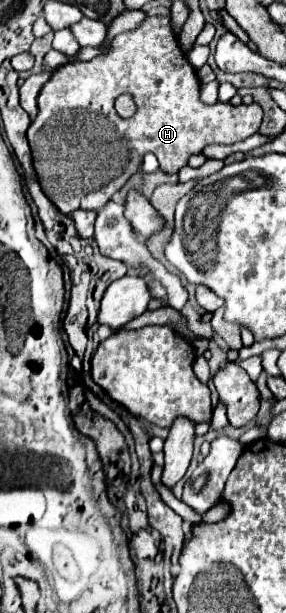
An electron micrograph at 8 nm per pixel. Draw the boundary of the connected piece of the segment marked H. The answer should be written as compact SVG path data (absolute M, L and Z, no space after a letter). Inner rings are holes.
M148 17L136 31L116 35L106 53L90 61L68 61L52 71L50 81L40 89L38 115L32 119L26 137L32 151L34 171L44 195L64 213L70 215L76 209L98 211L106 201L124 187L130 175L134 175L144 153L154 153L160 161L160 169L166 173L178 173L188 163L190 155L202 153L206 145L220 143L232 145L254 135L262 121L262 107L216 103L206 105L200 101L200 81L194 67L180 49L168 17ZM122 93L130 93L136 101L136 113L130 119L120 119L114 111L114 99Z

